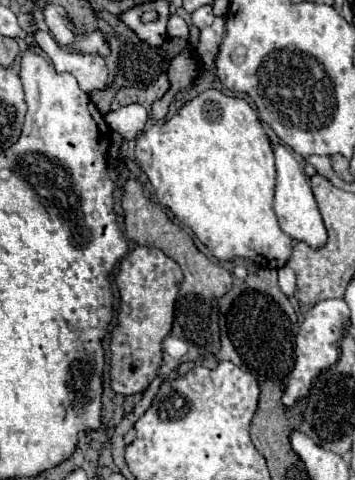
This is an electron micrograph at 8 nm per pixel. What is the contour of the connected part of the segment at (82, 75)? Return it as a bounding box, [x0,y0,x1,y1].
[29,31,107,93]

